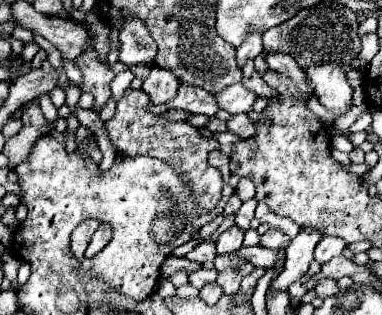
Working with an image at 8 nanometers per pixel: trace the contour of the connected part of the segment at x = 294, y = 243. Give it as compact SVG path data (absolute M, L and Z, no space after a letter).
M313 228L301 230L301 234L291 240L291 244L285 250L283 272L271 282L273 292L287 292L293 282L297 282L299 278L305 276L305 272L309 270L309 264L313 260L315 244L319 240L321 240L321 234L313 232Z

